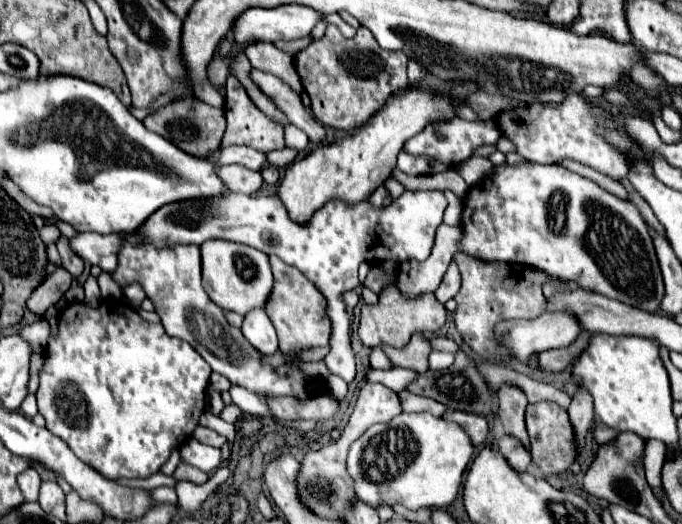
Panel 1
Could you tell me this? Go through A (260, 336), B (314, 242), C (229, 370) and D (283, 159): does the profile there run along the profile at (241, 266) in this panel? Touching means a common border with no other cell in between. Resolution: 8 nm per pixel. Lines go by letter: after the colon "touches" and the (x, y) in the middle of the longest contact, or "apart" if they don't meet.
A: touches (253, 308)
B: touches (237, 242)
C: touches (203, 286)
D: apart

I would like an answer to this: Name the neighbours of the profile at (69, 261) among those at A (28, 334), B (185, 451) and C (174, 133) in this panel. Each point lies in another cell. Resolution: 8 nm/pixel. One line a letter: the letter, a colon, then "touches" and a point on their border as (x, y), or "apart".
A: apart
B: apart
C: apart

